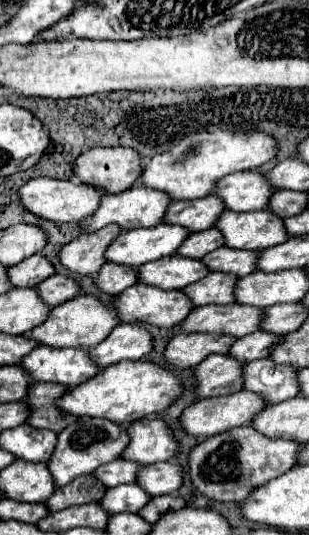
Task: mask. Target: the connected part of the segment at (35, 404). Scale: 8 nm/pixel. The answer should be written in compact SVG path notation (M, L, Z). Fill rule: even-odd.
M34 383L30 387L30 395L26 399L30 405L28 425L38 427L38 429L52 429L52 431L60 433L62 429L66 429L68 425L78 421L76 415L68 415L68 413L60 411L56 405L56 401L66 391L70 391L70 389L60 383Z

